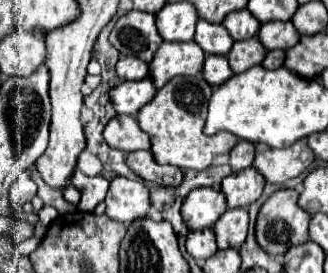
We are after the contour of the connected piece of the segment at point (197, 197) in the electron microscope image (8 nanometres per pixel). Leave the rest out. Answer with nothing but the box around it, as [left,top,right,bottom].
[183,188,227,230]

